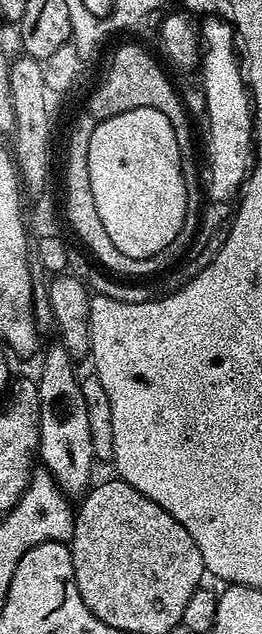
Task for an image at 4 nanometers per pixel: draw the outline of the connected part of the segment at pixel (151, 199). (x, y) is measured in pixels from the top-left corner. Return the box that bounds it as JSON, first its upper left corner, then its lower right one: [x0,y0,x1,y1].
[90,111,188,258]

